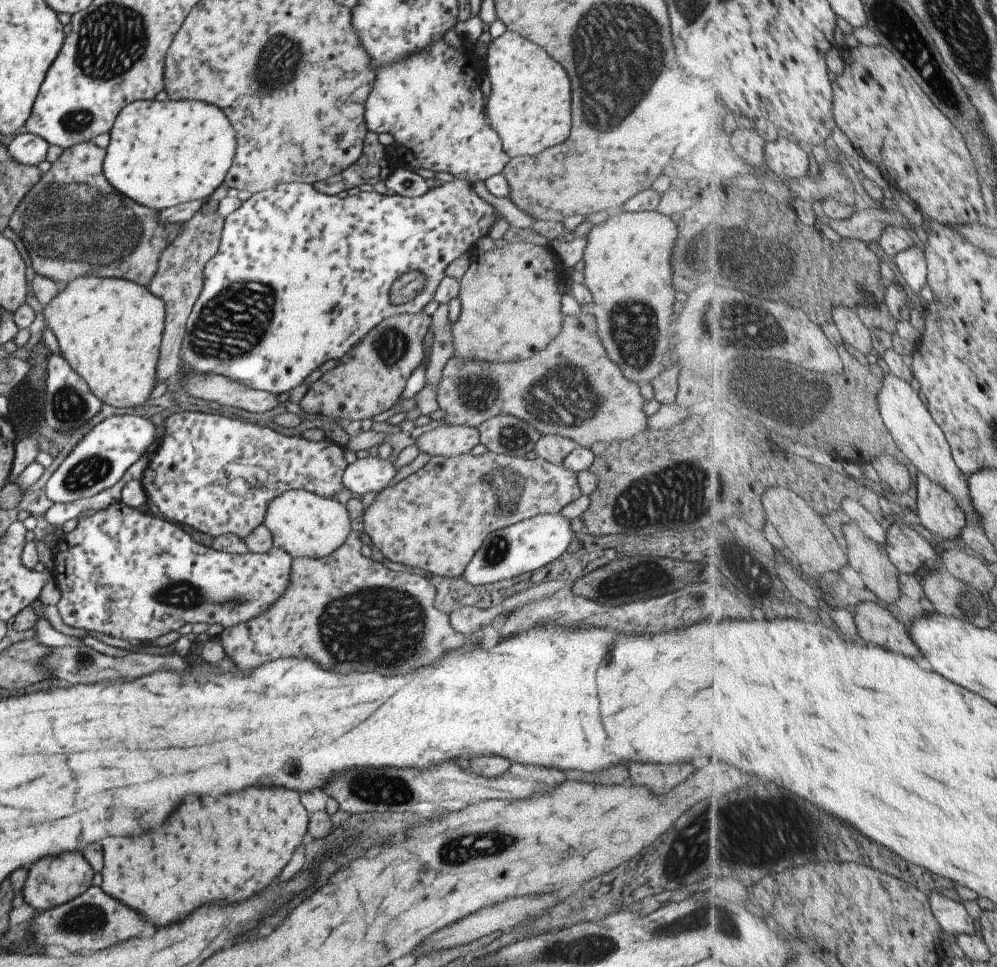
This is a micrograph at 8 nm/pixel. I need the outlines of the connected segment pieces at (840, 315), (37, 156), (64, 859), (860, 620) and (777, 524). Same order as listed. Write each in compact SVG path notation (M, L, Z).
M838 305L829 307L832 323L839 331L842 341L846 342L862 354L869 352L871 347L871 330L859 318L857 308Z
M21 132L7 144L9 154L13 160L22 165L35 165L41 160L45 160L48 142L45 139Z
M63 852L55 858L41 858L29 866L23 886L23 900L34 908L35 912L46 911L85 892L91 885L91 878L93 872L79 852Z
M861 602L855 608L854 617L860 636L869 644L883 646L911 658L923 656L919 645L912 639L908 625L899 622L891 610L881 610L877 603Z
M765 488L759 496L759 499L765 512L765 518L767 518L773 525L782 539L784 546L791 551L793 562L800 567L804 567L804 569L813 568L816 571L815 576L817 576L817 578L819 578L819 576L823 576L824 572L829 572L829 574L831 574L831 578L833 578L833 574L835 574L835 578L837 578L837 570L839 570L841 566L849 564L849 560L847 560L847 554L843 552L841 544L839 544L839 542L835 542L835 536L833 536L833 534L831 534L831 530L827 528L825 520L821 518L821 513L809 504L809 502L802 496L797 496L795 492L791 492L791 490L787 490L787 488Z

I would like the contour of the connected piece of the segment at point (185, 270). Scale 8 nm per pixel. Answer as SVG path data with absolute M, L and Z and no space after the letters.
M224 208L205 216L196 212L188 221L180 224L180 234L159 255L157 270L147 286L149 292L164 302L164 329L155 365L155 385L172 379L173 374L179 372L180 344L185 332L185 323L203 282L202 268L216 253L224 216Z

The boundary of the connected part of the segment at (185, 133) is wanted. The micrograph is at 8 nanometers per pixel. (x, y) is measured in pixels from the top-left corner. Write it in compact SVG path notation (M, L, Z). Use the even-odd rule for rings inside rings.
M139 99L130 102L117 113L107 133L110 137L102 160L105 180L123 196L154 211L189 201L206 200L219 184L223 184L225 172L231 166L236 151L236 136L227 117L215 105L191 99Z

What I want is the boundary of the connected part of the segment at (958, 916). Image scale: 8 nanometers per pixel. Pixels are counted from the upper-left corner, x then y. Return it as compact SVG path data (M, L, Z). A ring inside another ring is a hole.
M933 894L933 912L936 914L937 920L940 920L941 926L949 934L959 936L963 933L974 935L977 932L975 920L971 918L971 914L967 912L967 908L943 894Z

